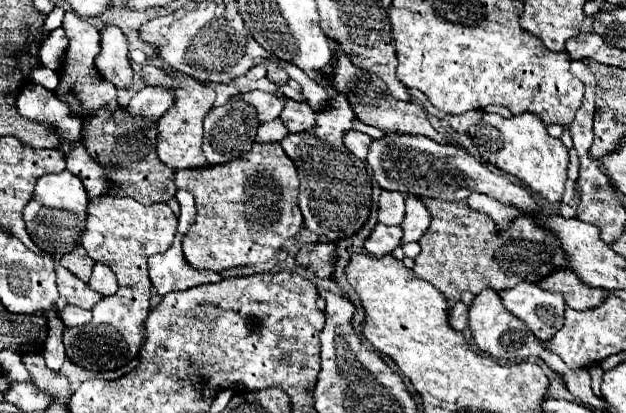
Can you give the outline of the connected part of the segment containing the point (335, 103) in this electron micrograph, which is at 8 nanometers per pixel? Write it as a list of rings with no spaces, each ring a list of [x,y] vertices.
[[[331,92],[329,104],[315,112],[315,118],[317,124],[309,132],[287,134],[281,146],[299,172],[299,208],[305,226],[327,240],[339,240],[351,236],[365,224],[371,208],[371,182],[365,164],[343,144],[343,134],[351,130],[351,120],[355,118],[347,94]]]

